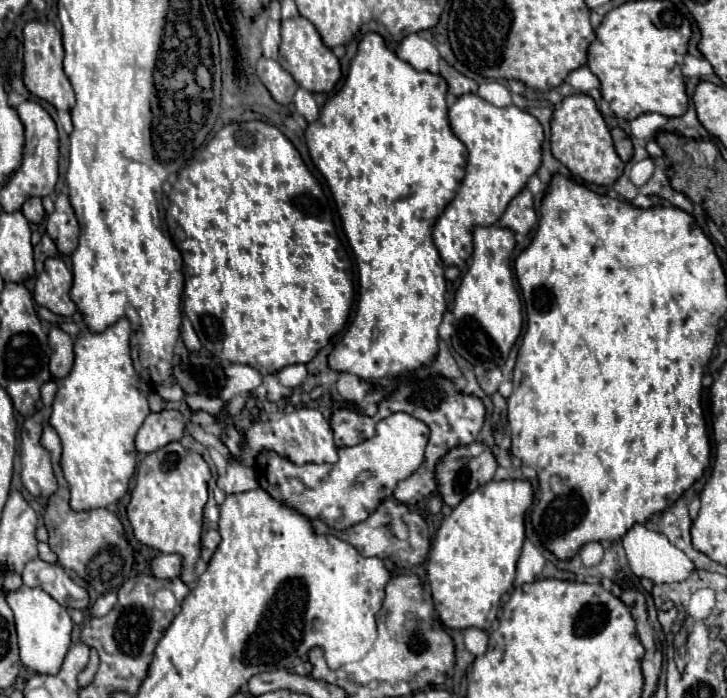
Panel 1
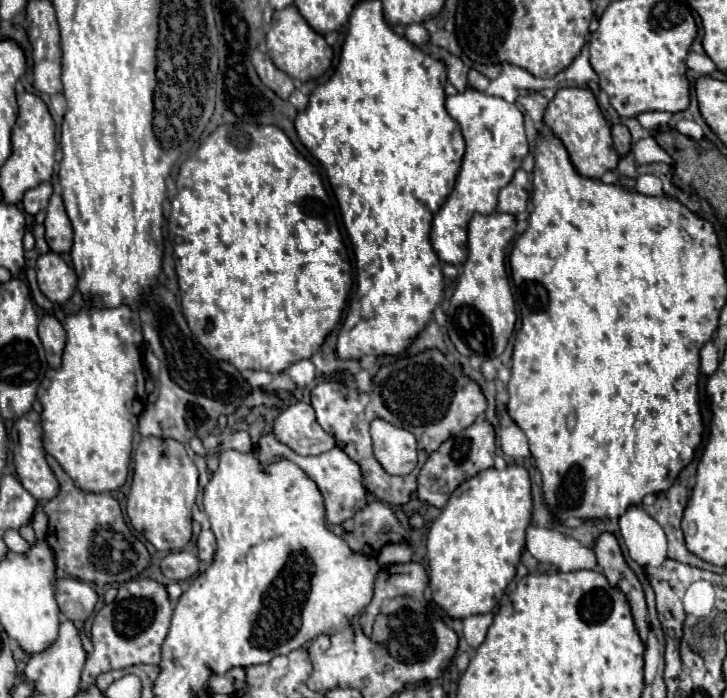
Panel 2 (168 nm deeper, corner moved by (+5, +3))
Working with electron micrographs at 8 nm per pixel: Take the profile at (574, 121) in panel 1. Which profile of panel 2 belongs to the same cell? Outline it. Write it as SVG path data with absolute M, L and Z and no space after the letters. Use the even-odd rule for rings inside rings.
M580 87L558 89L556 97L546 107L544 125L554 133L554 137L558 137L564 143L570 155L570 161L574 163L576 171L582 177L600 179L606 171L616 169L620 157L612 147L610 129L606 127L602 111L590 89L580 89Z

